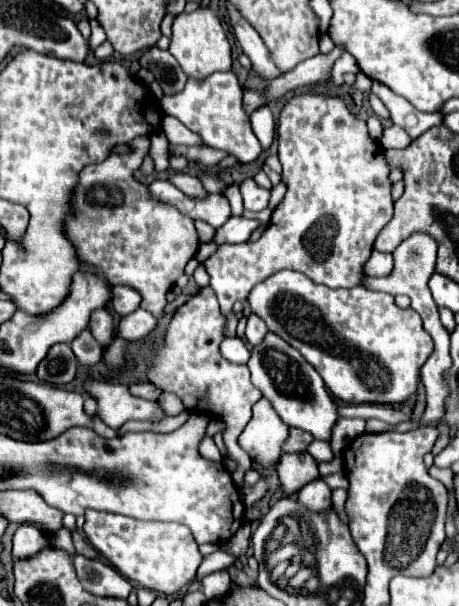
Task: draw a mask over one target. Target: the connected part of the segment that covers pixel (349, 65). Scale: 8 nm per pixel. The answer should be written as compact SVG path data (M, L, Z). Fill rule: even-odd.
M343 53L335 65L333 65L333 83L335 85L343 85L343 75L345 73L359 73L359 67L357 67L357 61L353 55L349 53Z

